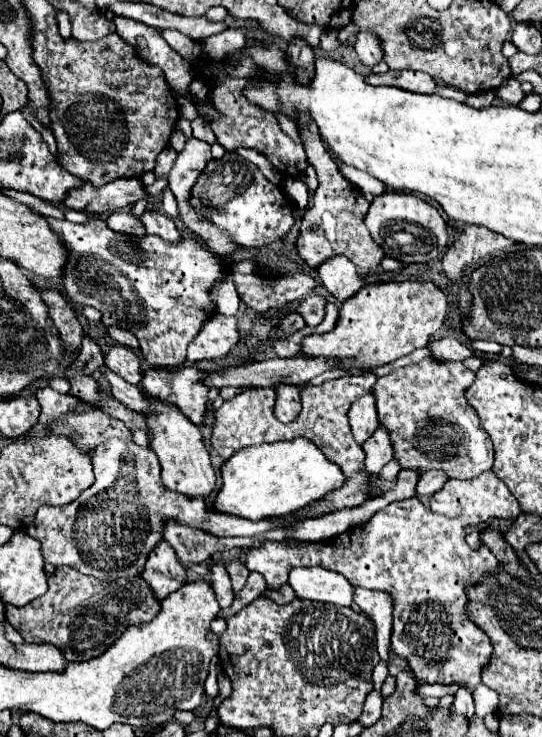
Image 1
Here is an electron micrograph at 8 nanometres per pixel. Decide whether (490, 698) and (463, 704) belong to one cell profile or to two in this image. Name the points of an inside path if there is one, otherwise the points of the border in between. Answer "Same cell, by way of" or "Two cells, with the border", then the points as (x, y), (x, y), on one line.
Two cells, with the border (471, 690), (471, 694), (474, 700), (474, 716)

